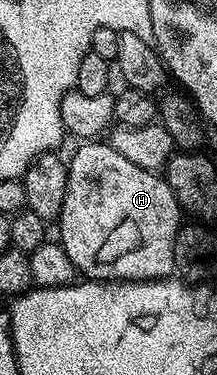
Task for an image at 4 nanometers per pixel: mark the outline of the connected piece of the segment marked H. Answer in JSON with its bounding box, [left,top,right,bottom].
[57,141,181,281]

